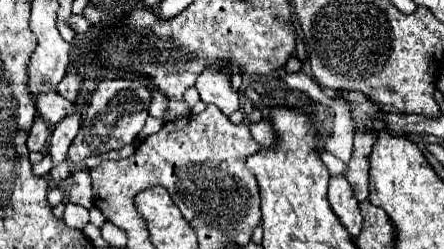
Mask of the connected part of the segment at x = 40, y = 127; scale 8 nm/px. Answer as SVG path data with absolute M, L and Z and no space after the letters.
M37 111L35 125L31 125L31 133L29 133L29 139L27 139L27 149L29 151L45 151L49 135L51 135L51 129L43 121L43 117L39 117L39 111Z

